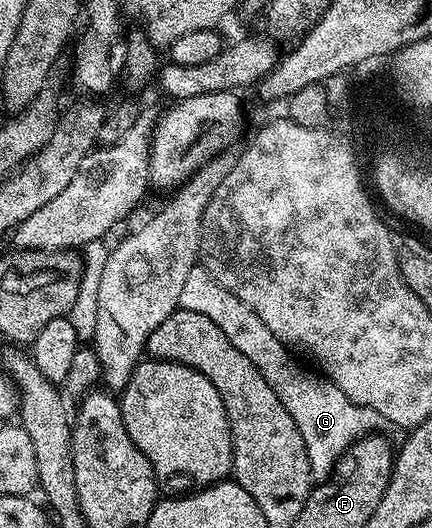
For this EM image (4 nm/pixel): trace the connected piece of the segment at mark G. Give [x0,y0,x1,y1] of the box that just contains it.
[179,264,385,484]

